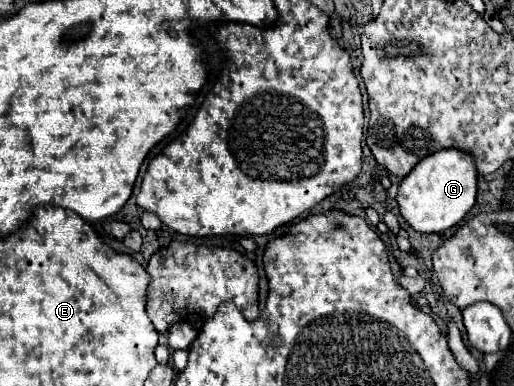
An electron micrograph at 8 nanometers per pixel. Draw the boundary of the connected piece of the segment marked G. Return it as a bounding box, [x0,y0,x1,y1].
[397,148,477,234]

